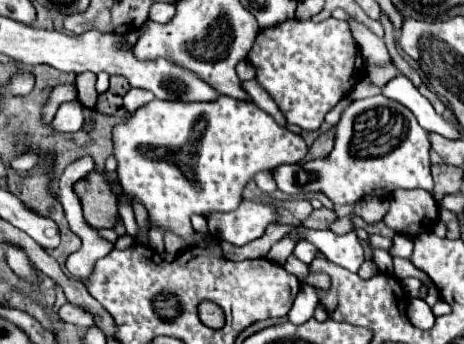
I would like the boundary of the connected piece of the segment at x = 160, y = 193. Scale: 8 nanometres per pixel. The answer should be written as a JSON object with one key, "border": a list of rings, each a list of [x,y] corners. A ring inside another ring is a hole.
{"border":[[[221,95],[217,101],[209,105],[193,103],[185,105],[181,101],[151,101],[149,105],[135,111],[125,123],[115,127],[115,159],[119,163],[117,175],[123,191],[139,199],[153,221],[153,229],[149,229],[149,241],[155,243],[151,249],[163,253],[163,233],[165,229],[173,229],[179,237],[185,237],[189,243],[193,237],[191,215],[207,215],[211,211],[233,211],[241,201],[243,187],[249,179],[253,179],[259,171],[273,171],[285,163],[299,163],[307,155],[307,145],[301,135],[291,133],[287,127],[281,127],[269,113],[259,109],[253,103],[237,101]]]}

